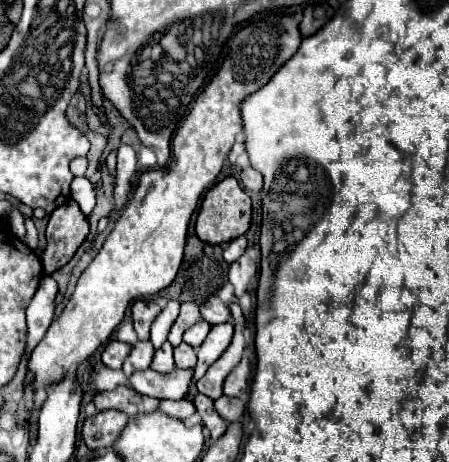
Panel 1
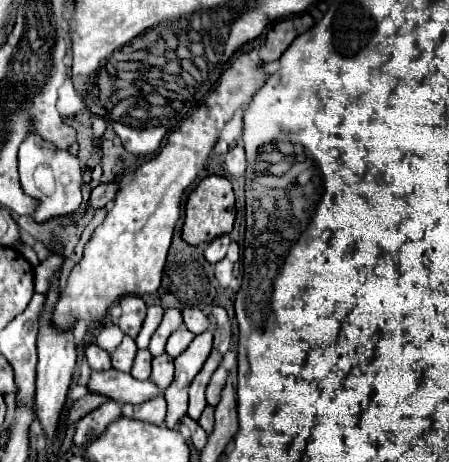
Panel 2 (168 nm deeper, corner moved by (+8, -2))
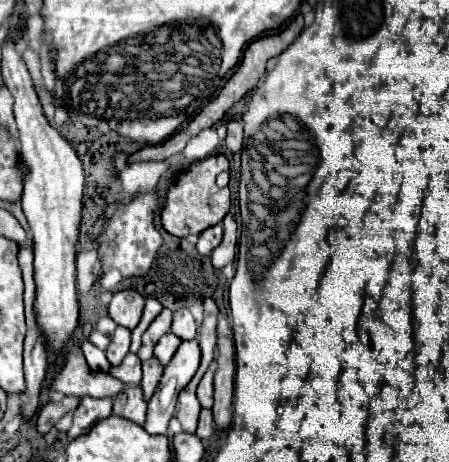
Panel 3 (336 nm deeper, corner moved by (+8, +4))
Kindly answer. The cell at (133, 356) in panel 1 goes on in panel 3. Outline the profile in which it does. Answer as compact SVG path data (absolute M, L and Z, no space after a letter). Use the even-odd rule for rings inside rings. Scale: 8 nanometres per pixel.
M116 327L114 335L110 337L110 345L106 349L106 359L110 365L118 365L126 355L130 347L130 331L124 327Z

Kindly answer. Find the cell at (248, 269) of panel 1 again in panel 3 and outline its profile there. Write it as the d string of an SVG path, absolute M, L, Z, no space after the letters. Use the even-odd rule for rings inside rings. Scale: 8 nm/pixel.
M228 213L222 221L222 227L224 227L224 237L222 237L222 243L212 251L210 259L212 259L212 265L214 269L222 269L224 265L232 263L234 261L234 255L236 255L236 239L238 239L238 231L236 231L236 219L232 213Z

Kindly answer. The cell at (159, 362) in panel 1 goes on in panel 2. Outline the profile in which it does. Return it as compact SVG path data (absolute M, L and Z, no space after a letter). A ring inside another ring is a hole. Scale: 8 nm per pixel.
M148 349L136 353L134 367L132 367L130 373L132 373L132 377L136 377L136 379L140 379L140 381L144 381L144 379L150 377L150 373L152 373L152 355L150 355Z

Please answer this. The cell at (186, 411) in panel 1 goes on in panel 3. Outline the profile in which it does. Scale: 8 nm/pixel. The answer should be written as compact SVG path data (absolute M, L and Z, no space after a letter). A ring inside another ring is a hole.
M128 385L120 395L116 395L114 399L114 407L112 407L112 415L118 417L126 417L138 425L144 425L144 417L146 417L146 401L142 399L142 389ZM124 391L126 391L126 405L124 405Z

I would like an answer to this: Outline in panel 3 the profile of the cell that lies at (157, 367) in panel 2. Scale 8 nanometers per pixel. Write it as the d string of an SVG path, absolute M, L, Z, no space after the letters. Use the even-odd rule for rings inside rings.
M154 357L148 359L146 363L142 363L142 383L140 383L140 387L142 387L142 393L144 393L146 401L156 391L156 381L160 381L160 373L162 371L164 371L164 367Z

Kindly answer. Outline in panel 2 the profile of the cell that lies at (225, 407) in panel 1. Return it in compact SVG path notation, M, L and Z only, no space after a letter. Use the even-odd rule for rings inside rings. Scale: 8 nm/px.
M208 405L208 407L202 411L198 423L204 427L206 433L212 433L212 427L214 427L214 407L212 407L212 405Z

